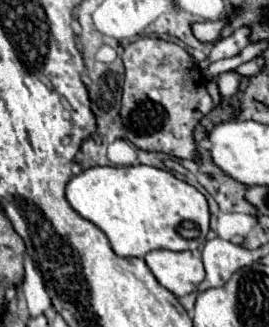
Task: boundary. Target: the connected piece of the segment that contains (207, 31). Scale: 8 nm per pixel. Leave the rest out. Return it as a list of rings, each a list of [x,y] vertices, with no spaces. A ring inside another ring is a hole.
[[[224,19],[220,21],[208,21],[208,23],[196,23],[192,27],[194,35],[200,39],[200,41],[214,41],[218,35],[220,35],[220,29],[224,27]]]

